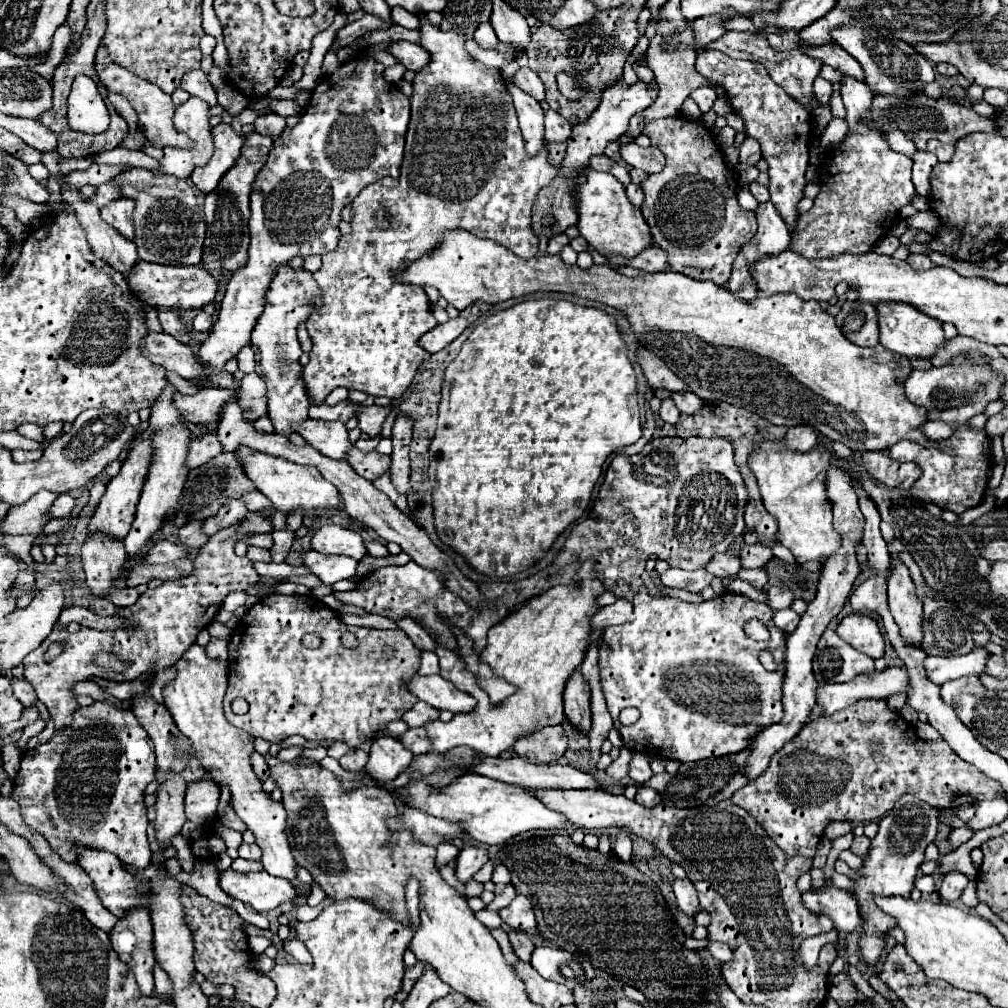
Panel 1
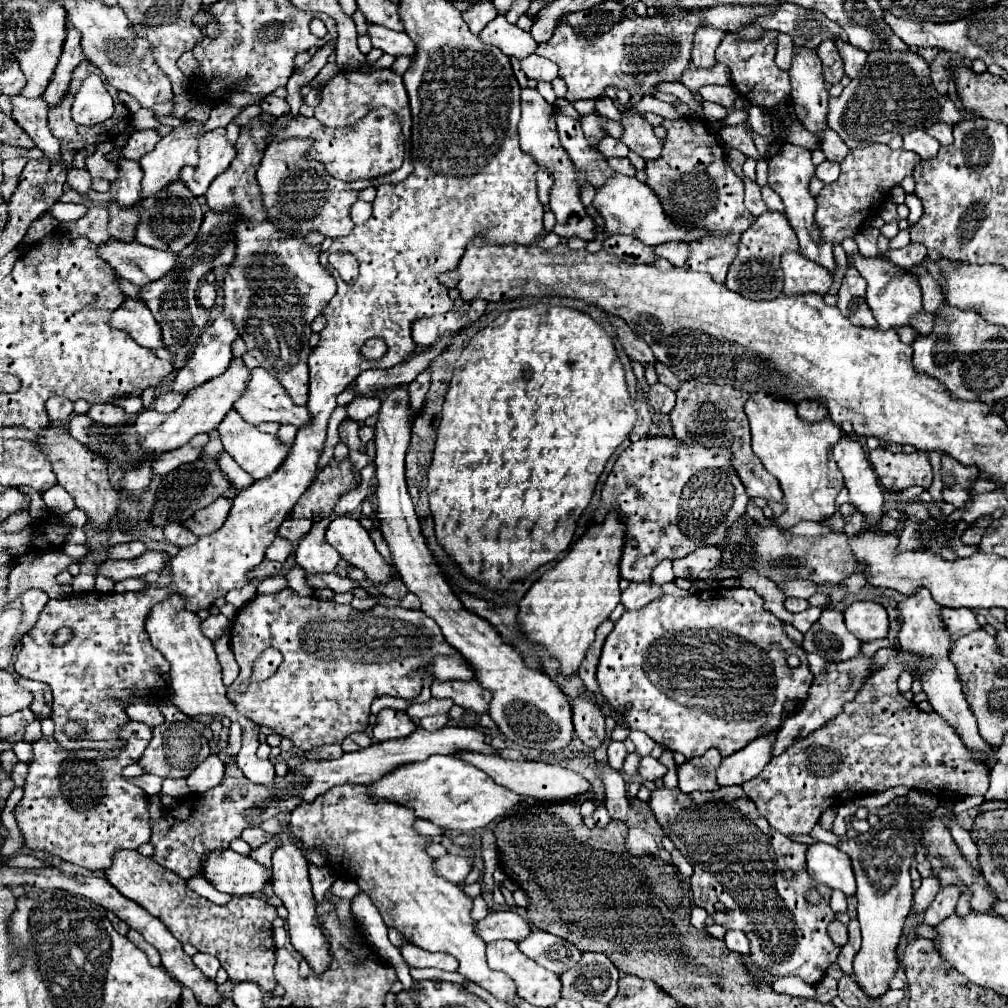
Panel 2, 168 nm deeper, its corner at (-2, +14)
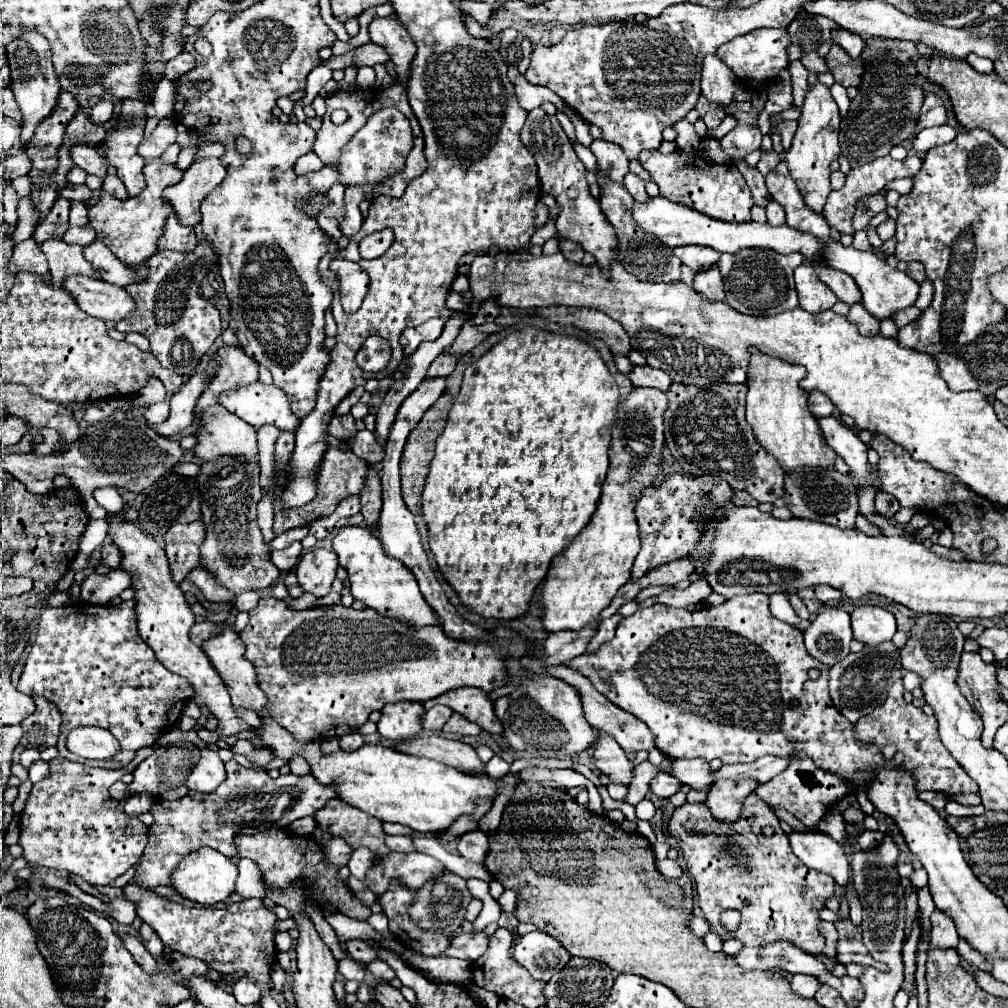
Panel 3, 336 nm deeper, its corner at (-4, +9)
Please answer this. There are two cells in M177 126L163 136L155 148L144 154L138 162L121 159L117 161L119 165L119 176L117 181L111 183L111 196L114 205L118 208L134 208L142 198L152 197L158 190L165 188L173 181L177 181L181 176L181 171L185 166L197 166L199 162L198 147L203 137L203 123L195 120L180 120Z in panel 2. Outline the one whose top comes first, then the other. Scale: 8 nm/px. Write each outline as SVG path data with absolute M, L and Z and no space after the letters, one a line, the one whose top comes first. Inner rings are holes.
M180 120L180 126L177 126L163 136L155 148L144 154L139 159L139 164L143 169L142 177L142 198L152 197L158 190L165 188L173 181L177 181L181 176L181 171L185 166L197 166L199 162L198 147L203 137L203 123L195 120Z
M121 159L119 165L119 176L117 181L111 183L111 196L114 205L118 208L134 208L142 199L142 177L143 169L139 161Z

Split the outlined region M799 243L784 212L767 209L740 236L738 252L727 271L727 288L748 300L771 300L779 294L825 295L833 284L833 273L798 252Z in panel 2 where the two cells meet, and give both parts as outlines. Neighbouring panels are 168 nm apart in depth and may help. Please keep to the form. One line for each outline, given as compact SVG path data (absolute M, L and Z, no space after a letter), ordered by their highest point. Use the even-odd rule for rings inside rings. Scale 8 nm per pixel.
M767 209L740 236L737 256L729 266L724 284L748 300L771 300L782 294L781 255L785 251L798 251L798 248L798 239L784 212Z
M785 251L780 258L783 271L782 293L825 295L833 284L833 273L825 266L808 260L798 251Z

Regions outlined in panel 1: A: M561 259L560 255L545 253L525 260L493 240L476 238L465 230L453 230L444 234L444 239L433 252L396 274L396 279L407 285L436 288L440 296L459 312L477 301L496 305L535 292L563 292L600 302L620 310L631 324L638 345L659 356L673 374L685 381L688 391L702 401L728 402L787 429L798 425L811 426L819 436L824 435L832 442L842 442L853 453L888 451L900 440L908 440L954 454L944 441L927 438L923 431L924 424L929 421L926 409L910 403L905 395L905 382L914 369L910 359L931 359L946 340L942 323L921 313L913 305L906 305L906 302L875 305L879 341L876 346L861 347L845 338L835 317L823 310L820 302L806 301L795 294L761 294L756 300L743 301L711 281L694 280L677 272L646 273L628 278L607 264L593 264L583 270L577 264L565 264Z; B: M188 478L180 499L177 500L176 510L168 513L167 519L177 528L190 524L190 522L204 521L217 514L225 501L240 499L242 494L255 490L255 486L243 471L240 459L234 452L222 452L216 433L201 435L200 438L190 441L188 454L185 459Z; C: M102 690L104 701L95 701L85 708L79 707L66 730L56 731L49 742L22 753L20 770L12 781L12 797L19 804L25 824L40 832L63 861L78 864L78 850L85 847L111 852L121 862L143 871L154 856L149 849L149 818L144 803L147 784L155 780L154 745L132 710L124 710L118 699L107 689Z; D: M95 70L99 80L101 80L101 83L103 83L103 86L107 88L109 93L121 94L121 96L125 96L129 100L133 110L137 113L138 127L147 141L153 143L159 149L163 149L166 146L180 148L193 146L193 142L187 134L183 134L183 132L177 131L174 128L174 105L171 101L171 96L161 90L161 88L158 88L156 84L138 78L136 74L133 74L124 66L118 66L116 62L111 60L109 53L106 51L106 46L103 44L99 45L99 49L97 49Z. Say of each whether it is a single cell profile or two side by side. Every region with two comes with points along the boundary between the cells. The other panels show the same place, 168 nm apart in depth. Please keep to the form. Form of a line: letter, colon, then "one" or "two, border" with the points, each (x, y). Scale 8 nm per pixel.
A: two, border (878, 343), (880, 342), (893, 352), (901, 353), (910, 358)
B: two, border (221, 451), (206, 462), (188, 471)
C: one
D: one

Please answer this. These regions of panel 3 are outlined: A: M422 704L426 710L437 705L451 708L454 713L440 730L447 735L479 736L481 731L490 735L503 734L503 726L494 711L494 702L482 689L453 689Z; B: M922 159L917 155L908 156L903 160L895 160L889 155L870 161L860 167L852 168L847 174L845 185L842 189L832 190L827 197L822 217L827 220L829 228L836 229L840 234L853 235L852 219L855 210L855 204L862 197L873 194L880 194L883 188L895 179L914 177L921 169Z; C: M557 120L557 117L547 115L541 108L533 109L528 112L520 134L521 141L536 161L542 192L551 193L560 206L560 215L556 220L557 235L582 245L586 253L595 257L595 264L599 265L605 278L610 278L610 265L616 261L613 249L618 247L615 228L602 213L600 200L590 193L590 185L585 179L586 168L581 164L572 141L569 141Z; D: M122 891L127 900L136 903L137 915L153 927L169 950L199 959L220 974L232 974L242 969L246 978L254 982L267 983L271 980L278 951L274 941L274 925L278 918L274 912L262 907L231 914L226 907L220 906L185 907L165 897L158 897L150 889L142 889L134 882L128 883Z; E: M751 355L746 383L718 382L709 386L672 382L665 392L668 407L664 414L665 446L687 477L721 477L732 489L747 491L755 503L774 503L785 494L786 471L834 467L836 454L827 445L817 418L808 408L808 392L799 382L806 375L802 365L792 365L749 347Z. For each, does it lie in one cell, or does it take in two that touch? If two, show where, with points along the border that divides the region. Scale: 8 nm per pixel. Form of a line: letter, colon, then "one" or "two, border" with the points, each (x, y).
A: two, border (454, 712), (460, 712), (482, 730)
B: one
C: one
D: one
E: two, border (746, 383), (745, 420), (753, 430), (757, 442), (775, 458), (784, 472)

